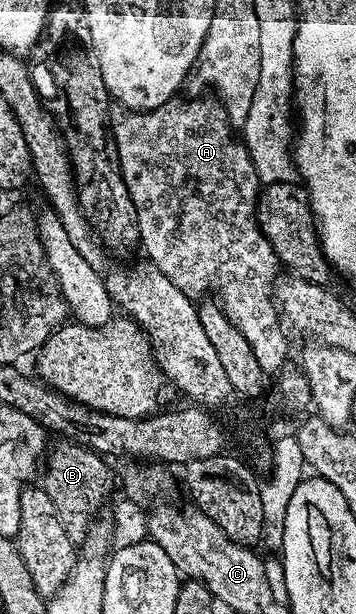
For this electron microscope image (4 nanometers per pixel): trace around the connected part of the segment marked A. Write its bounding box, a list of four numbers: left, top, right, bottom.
[112,99,290,374]

